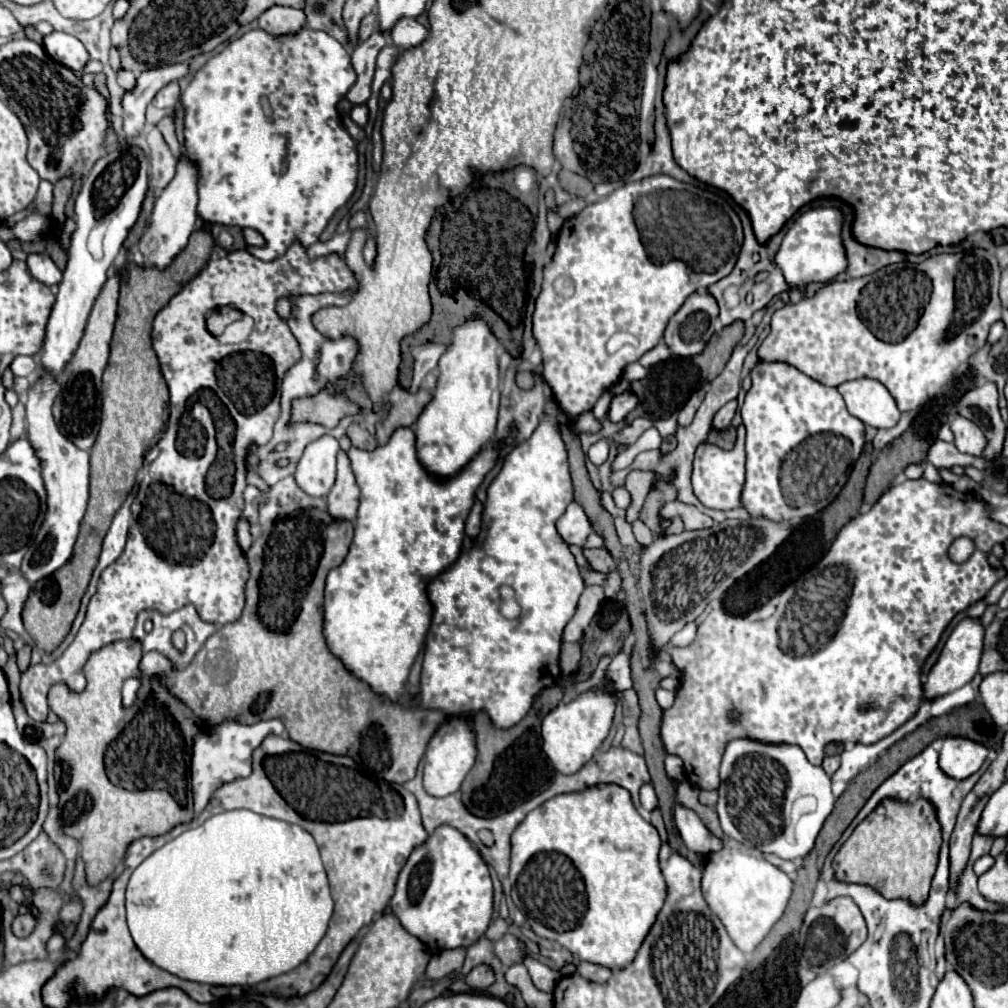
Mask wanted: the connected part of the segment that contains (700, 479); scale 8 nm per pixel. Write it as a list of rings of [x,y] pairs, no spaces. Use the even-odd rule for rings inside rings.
[[[744,425],[738,427],[738,439],[736,445],[730,451],[724,451],[716,445],[702,443],[696,449],[694,457],[694,473],[692,473],[692,485],[696,497],[702,501],[702,505],[710,509],[734,509],[742,507],[742,487],[744,487]]]

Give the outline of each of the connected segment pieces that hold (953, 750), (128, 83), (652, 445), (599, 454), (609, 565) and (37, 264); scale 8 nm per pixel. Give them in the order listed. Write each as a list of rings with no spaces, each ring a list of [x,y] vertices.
[[[946,737],[940,749],[940,767],[956,779],[970,777],[986,761],[988,749],[966,737]]]
[[[118,71],[118,83],[126,89],[126,91],[132,91],[136,87],[136,75],[132,71]]]
[[[654,427],[646,429],[646,431],[642,433],[642,437],[636,441],[636,445],[638,445],[642,451],[658,449],[658,447],[660,447],[660,443],[662,443],[662,437],[660,437],[660,433],[658,433]]]
[[[600,439],[600,441],[596,441],[596,443],[590,447],[590,451],[588,451],[588,459],[590,459],[594,465],[600,465],[600,463],[606,461],[606,457],[608,457],[608,449],[610,449],[608,439]]]
[[[584,549],[584,557],[590,563],[590,567],[598,573],[612,573],[616,569],[616,563],[612,559],[612,555],[606,549],[594,549],[594,551],[586,551]]]
[[[46,253],[28,255],[28,271],[44,285],[58,285],[62,281],[62,271]]]

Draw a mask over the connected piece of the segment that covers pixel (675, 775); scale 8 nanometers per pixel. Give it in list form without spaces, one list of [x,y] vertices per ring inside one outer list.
[[[666,755],[666,773],[672,779],[682,779],[682,759],[678,755]]]

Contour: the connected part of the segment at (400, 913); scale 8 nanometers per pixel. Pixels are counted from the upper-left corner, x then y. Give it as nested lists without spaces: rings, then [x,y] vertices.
[[[440,825],[410,853],[398,875],[390,907],[402,927],[436,953],[444,949],[470,947],[484,935],[494,913],[492,895],[490,873],[478,851],[458,829]]]

